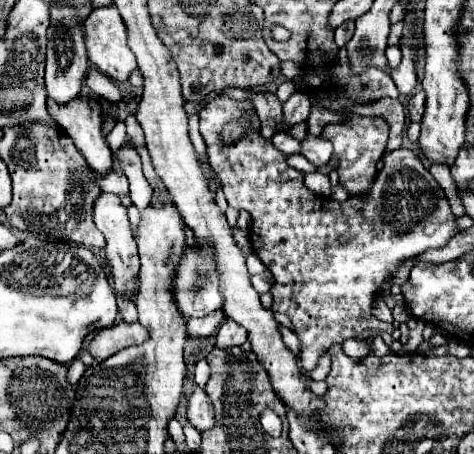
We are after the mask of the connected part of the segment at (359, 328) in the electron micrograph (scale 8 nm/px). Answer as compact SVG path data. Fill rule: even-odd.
M218 96L200 110L200 134L208 148L208 160L212 170L218 174L222 182L222 190L232 208L244 208L252 216L250 242L256 248L256 256L268 266L274 274L276 284L272 288L274 312L286 314L292 324L298 324L300 341L299 364L303 371L313 370L320 356L332 346L342 344L348 338L354 338L362 332L370 332L370 336L394 330L392 324L380 322L372 316L372 302L376 290L390 280L392 268L396 268L402 260L422 254L428 248L444 246L452 236L458 234L456 216L452 214L444 190L432 178L428 168L422 164L418 156L410 150L394 150L386 154L384 166L372 184L370 194L366 196L350 196L346 202L336 202L332 198L322 198L316 192L308 190L304 184L304 172L294 170L286 162L286 154L274 148L272 140L264 140L260 128L250 124L250 114L254 114L254 106L250 100L234 100L228 96ZM228 122L240 122L244 130L244 138L226 146L222 142L222 132Z

